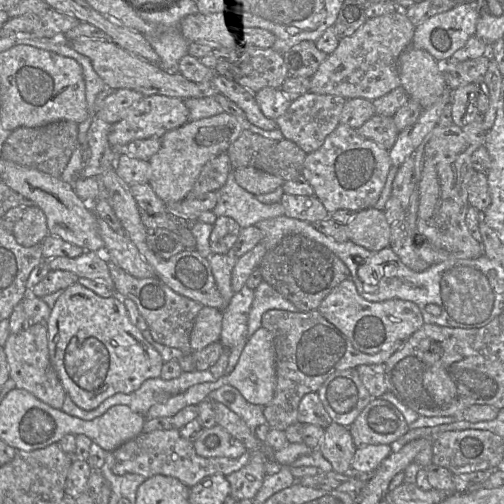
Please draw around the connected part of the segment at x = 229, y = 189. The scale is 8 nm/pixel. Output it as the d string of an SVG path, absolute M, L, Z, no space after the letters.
M234 169L228 175L226 183L217 193L217 204L213 213L234 219L243 229L256 225L258 222L282 216L285 213L280 202L264 204L256 196L241 188L235 180Z

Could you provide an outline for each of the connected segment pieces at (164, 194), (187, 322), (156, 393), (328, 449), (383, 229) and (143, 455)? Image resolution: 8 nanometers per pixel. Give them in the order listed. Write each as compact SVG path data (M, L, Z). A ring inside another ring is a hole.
M222 112L209 118L187 121L182 126L168 131L160 139L160 149L148 161L148 184L165 204L183 200L192 189L203 166L215 156L227 152L244 129L244 118Z
M109 261L109 272L114 283L115 294L131 299L145 319L154 340L160 344L179 349L183 354L192 353L190 335L196 316L203 305L173 291L158 276L136 278Z
M209 370L182 372L178 378L172 380L164 380L161 377L152 378L146 380L132 393L117 393L107 398L93 410L78 407L66 394L61 410L82 420L92 420L103 415L114 405L126 405L131 410L145 416L153 405L165 403L171 397L183 393L194 385L214 380L215 378Z
M332 422L325 430L318 447L321 455L330 462L336 473L349 473L356 446L349 428Z
M374 207L354 212L346 225L348 239L370 251L389 246L391 224L383 211Z
M155 430L148 433L140 433L135 438L125 442L113 452L115 459L112 468L116 475L135 473L149 478L155 475L164 475L178 479L191 488L204 477L213 474L227 476L245 466L252 457L252 452L247 451L239 458L199 456L193 443L182 438L179 430Z

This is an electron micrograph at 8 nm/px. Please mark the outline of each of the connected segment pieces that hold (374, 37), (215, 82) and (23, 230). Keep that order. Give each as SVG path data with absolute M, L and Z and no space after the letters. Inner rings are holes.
M401 9L367 19L354 34L339 40L337 48L327 56L315 74L310 78L309 91L321 95L341 96L346 100L364 98L374 101L386 95L393 89L401 86L398 59L404 50L412 46L414 31L415 25Z
M215 75L208 85L210 92L221 93L234 102L243 111L246 120L251 124L263 130L277 128L276 121L267 118L262 113L255 99L255 93L240 86L233 79Z
M35 205L28 206L13 227L13 235L17 243L24 247L41 244L49 234L46 216Z

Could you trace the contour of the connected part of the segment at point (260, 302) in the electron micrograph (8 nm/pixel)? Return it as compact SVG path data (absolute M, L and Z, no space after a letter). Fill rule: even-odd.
M262 280L254 290L254 299L248 315L248 338L262 326L263 314L271 309L298 311L290 301Z

